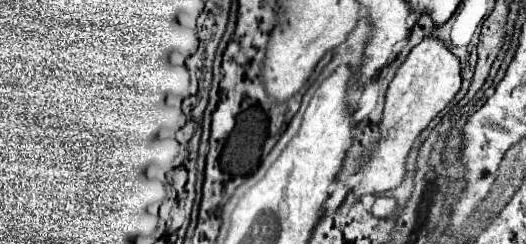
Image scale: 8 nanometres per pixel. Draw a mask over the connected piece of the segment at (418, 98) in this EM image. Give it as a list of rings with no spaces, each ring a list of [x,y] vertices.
[[[423,39],[397,69],[389,89],[385,93],[385,107],[381,113],[379,141],[375,143],[369,155],[361,155],[359,169],[361,177],[355,185],[349,185],[347,193],[355,199],[365,195],[383,193],[387,189],[395,189],[405,175],[405,157],[411,151],[417,135],[429,125],[429,121],[455,97],[461,87],[461,67],[459,59],[437,39]]]

